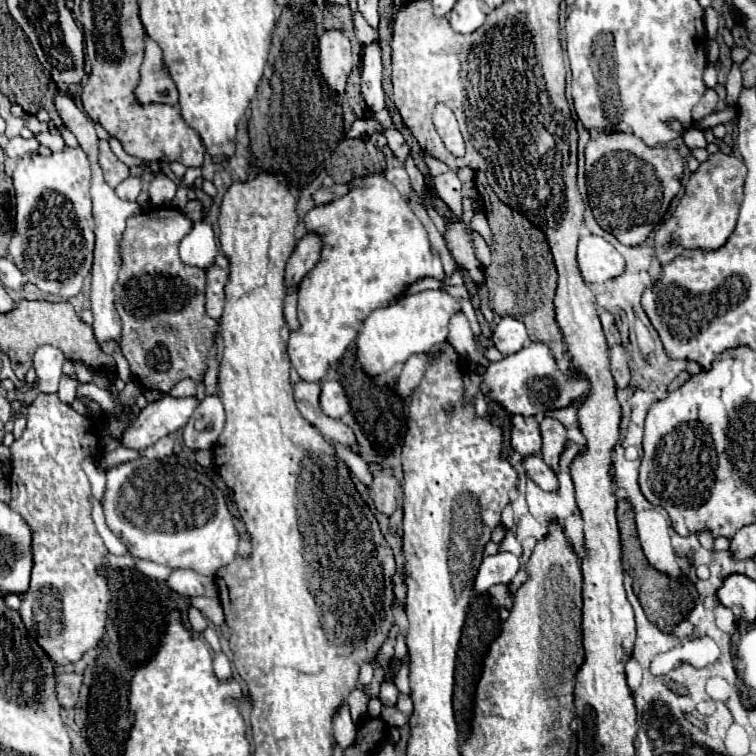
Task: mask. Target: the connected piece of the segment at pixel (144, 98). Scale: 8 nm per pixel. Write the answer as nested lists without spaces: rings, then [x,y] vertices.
[[[145,37],[145,59],[141,65],[139,85],[133,91],[133,95],[139,105],[149,103],[177,105],[177,87],[163,61],[163,51],[149,37]]]

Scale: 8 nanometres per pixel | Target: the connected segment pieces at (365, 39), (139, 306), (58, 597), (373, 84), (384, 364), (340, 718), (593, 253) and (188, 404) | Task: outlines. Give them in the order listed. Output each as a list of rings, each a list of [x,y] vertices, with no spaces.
[[[359,11],[353,13],[353,25],[355,25],[355,37],[357,37],[363,45],[373,43],[373,41],[377,39],[377,31],[371,29],[371,27],[365,23],[365,19],[363,19],[363,15],[361,15]]]
[[[155,209],[129,217],[127,229],[121,239],[121,271],[115,285],[115,305],[123,321],[121,351],[131,365],[137,381],[147,389],[169,393],[177,381],[185,377],[201,383],[207,373],[207,357],[213,341],[219,337],[219,323],[205,313],[205,271],[189,267],[179,259],[179,243],[191,231],[193,221],[177,209]]]
[[[39,395],[31,405],[25,405],[23,411],[29,415],[23,435],[11,445],[11,507],[19,511],[29,527],[33,529],[33,571],[31,587],[21,595],[21,619],[29,629],[29,635],[37,639],[41,649],[49,653],[49,659],[57,665],[77,663],[85,651],[93,649],[105,631],[107,605],[111,599],[107,579],[101,575],[103,555],[107,553],[103,539],[99,537],[95,523],[91,519],[91,487],[89,479],[81,469],[81,461],[93,455],[93,449],[99,443],[95,423],[89,417],[75,413],[69,405],[61,403],[57,395]]]
[[[375,41],[373,45],[367,45],[363,51],[361,61],[361,91],[365,97],[365,103],[373,113],[381,111],[385,107],[385,97],[381,89],[381,47]]]
[[[441,289],[405,295],[383,309],[375,309],[363,321],[363,329],[357,335],[357,365],[369,375],[379,375],[405,363],[413,353],[423,353],[431,345],[443,343],[449,333],[449,321],[455,313],[461,313],[459,299]]]
[[[343,705],[333,717],[333,733],[335,733],[335,741],[341,749],[347,749],[357,739],[357,725],[351,721],[347,705]]]
[[[591,233],[579,239],[577,261],[585,283],[605,283],[607,279],[621,275],[625,269],[625,261],[615,247],[603,237]]]
[[[167,395],[161,401],[149,403],[123,431],[121,445],[133,451],[145,451],[161,437],[181,429],[189,421],[195,407],[197,407],[195,397],[175,399]]]

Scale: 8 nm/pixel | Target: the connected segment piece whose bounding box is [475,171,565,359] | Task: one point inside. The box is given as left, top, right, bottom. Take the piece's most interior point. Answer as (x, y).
(521, 280)

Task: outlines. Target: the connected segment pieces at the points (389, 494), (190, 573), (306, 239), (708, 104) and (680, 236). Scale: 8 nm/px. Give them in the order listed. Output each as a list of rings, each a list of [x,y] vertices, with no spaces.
[[[369,465],[369,471],[373,475],[373,483],[369,487],[369,497],[375,501],[375,507],[379,513],[391,517],[397,509],[397,487],[399,481],[389,467]]]
[[[175,569],[171,577],[167,579],[167,585],[175,593],[181,593],[185,597],[195,597],[195,595],[215,597],[217,595],[215,583],[209,577],[195,573],[193,569]]]
[[[317,231],[305,233],[299,241],[295,251],[287,261],[285,271],[285,285],[299,285],[299,281],[317,265],[323,249],[323,237]]]
[[[707,89],[705,95],[701,97],[701,101],[699,101],[699,103],[695,105],[695,109],[693,109],[693,119],[699,121],[699,119],[711,115],[713,111],[717,111],[717,103],[719,103],[719,97],[717,97],[715,89]]]
[[[713,153],[707,161],[699,165],[695,173],[691,173],[685,195],[681,197],[673,215],[661,223],[653,237],[655,237],[655,259],[661,265],[667,265],[675,257],[679,257],[685,249],[701,249],[701,251],[717,251],[721,245],[727,243],[729,235],[733,233],[739,217],[739,207],[743,201],[743,181],[747,169],[741,159],[725,153]]]

